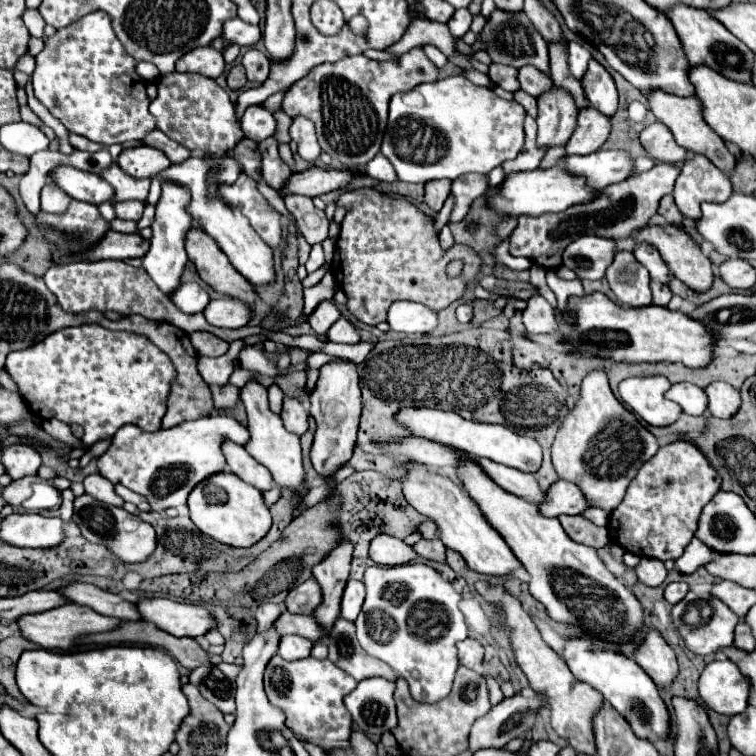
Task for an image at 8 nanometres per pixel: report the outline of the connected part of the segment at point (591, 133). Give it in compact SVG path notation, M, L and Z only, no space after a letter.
M581 110L577 118L577 128L565 146L565 156L591 154L597 152L611 132L611 118L597 114L597 110Z

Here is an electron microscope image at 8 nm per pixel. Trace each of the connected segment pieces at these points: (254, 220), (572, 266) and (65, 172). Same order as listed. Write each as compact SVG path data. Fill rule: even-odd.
M243 172L241 178L237 178L233 186L225 186L221 194L225 194L225 202L233 202L233 206L241 208L265 244L275 248L281 242L281 214L261 196L255 180Z
M581 236L565 248L563 264L581 280L601 280L615 258L615 240L601 236Z
M57 166L51 170L53 184L67 196L91 204L101 204L113 198L113 188L93 172L83 172L73 166Z

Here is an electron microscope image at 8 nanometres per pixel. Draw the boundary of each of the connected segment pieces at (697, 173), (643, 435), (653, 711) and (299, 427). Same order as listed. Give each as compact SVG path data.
M705 156L687 160L675 182L675 204L693 222L701 218L701 202L725 202L733 194L727 174L717 170Z
M597 368L583 378L579 402L567 412L551 454L555 470L563 480L581 486L593 506L613 512L643 462L653 458L657 450L657 438L613 396L605 370Z
M569 638L565 642L561 656L567 662L569 670L575 674L575 678L581 682L593 684L595 690L599 690L603 694L603 698L607 702L611 702L611 706L615 706L615 710L631 724L633 732L639 738L653 742L655 738L667 736L667 732L669 732L667 706L661 700L655 682L645 674L645 670L641 670L641 666L637 666L635 660L623 656L621 652L603 650L583 638Z
M285 396L285 404L283 404L281 418L283 418L285 428L289 432L297 434L297 436L303 436L307 432L307 428L309 428L309 424L307 424L307 412L303 410L303 406L299 404L297 398Z

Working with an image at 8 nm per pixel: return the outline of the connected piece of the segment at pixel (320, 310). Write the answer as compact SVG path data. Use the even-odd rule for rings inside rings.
M329 300L321 302L321 304L315 308L315 312L309 316L311 328L313 328L313 330L317 332L317 336L321 336L323 340L327 340L327 332L329 332L329 328L331 328L337 320L339 320L339 310L337 310L335 304L329 302Z

